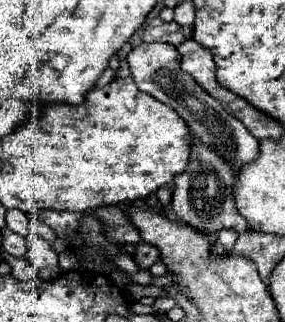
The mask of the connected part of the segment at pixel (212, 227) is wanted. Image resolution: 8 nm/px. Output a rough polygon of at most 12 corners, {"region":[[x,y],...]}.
{"region":[[195,141],[171,209],[203,235],[247,231],[235,175]]}

